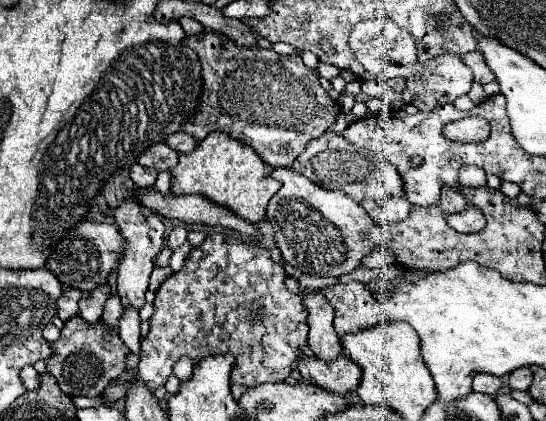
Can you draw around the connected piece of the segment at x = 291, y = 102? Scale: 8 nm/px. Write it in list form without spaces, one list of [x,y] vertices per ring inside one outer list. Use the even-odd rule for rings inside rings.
[[[213,32],[189,36],[183,44],[199,56],[203,92],[199,110],[185,120],[181,130],[199,142],[209,132],[219,130],[249,144],[273,168],[287,168],[305,150],[307,142],[323,134],[341,114],[339,104],[321,88],[315,70],[307,68],[297,54],[285,56],[275,50],[243,48]]]

